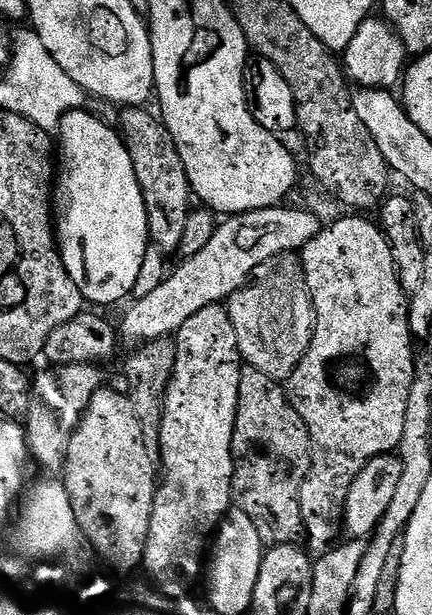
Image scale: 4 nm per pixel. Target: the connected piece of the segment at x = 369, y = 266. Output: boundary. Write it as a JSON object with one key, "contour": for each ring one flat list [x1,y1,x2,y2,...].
{"contour":[[343,215,337,221,331,221,318,232,316,239,300,250,302,270,310,288,310,302,314,304,314,334,310,340,308,351,295,367,294,374,285,382,284,388,292,407,304,419,310,436,310,470,300,487,300,515,304,519,304,533,318,545,329,546,339,540,343,532,342,520,346,510,348,491,352,491,352,483,356,483,356,475,364,471,364,467,374,457,385,453,394,453,400,439,404,435,404,415,408,412,408,395,414,382,414,362,416,360,416,339,410,333,410,303,408,295,400,287,400,279,396,271,396,263,392,259,392,247,383,235,381,228,373,220,365,221,362,217]]}

